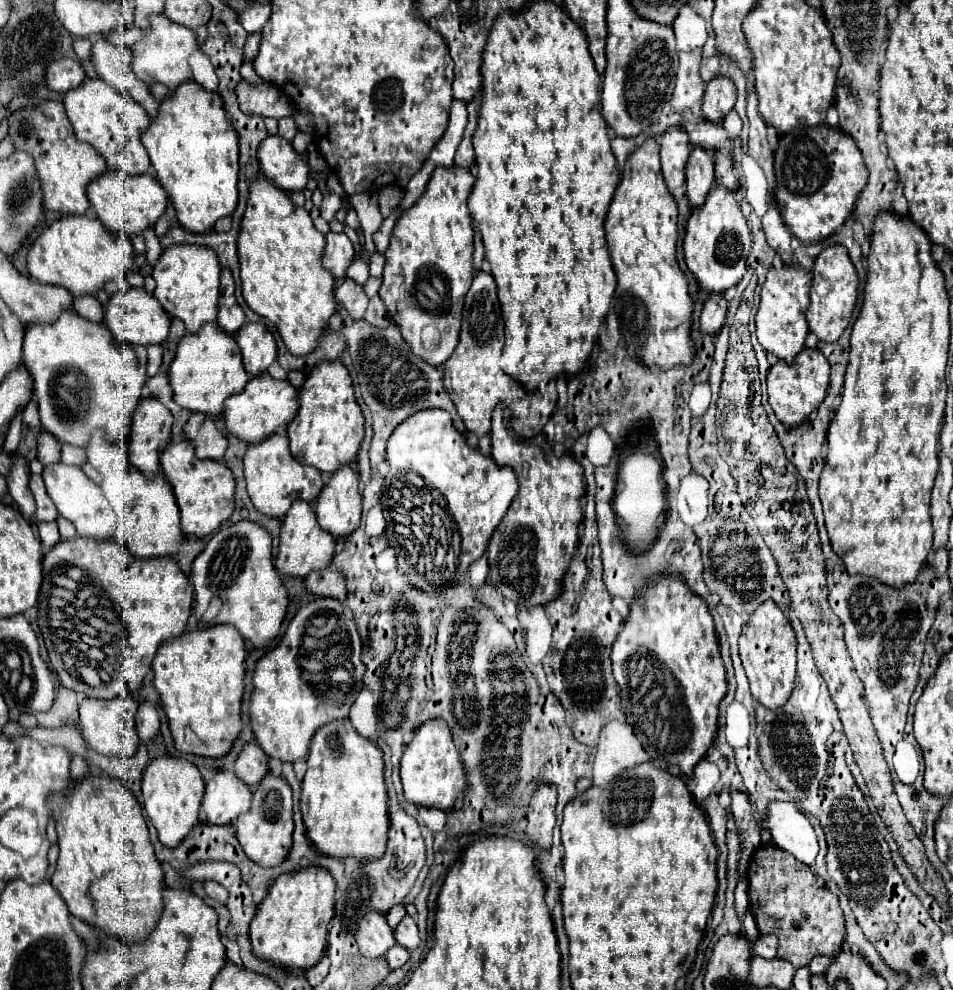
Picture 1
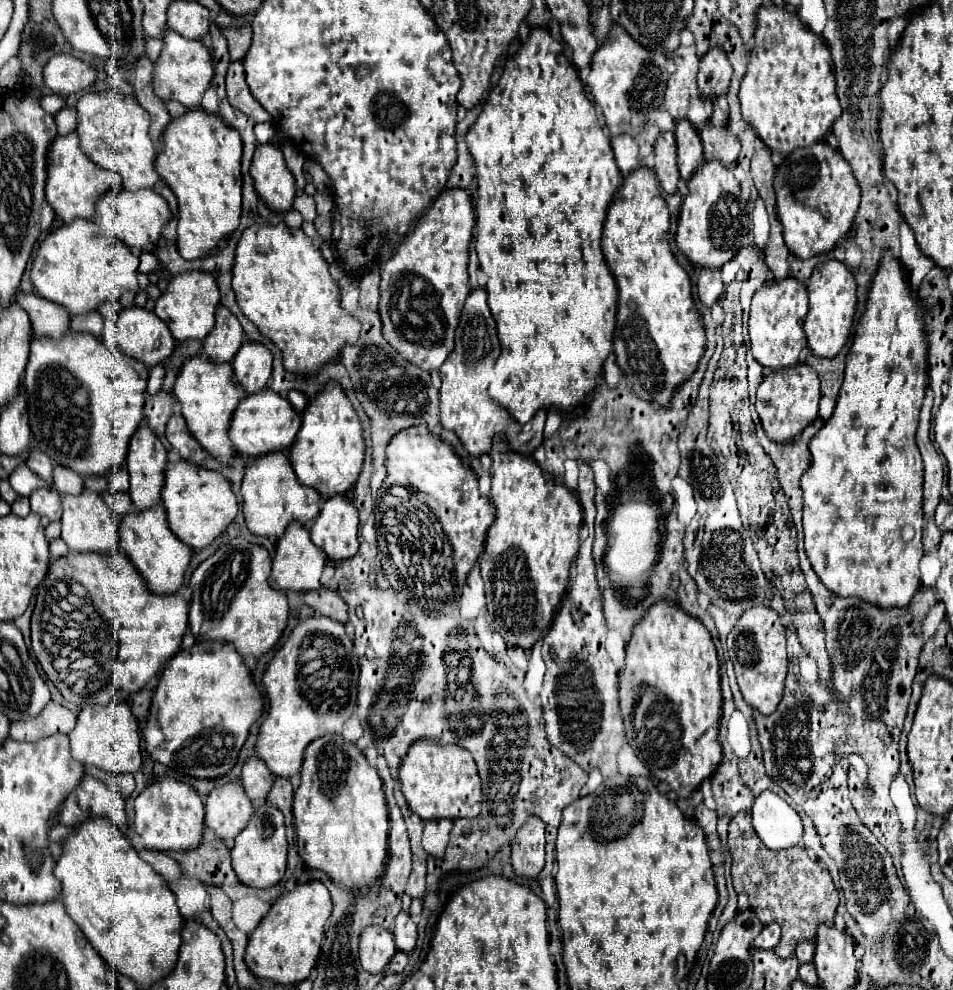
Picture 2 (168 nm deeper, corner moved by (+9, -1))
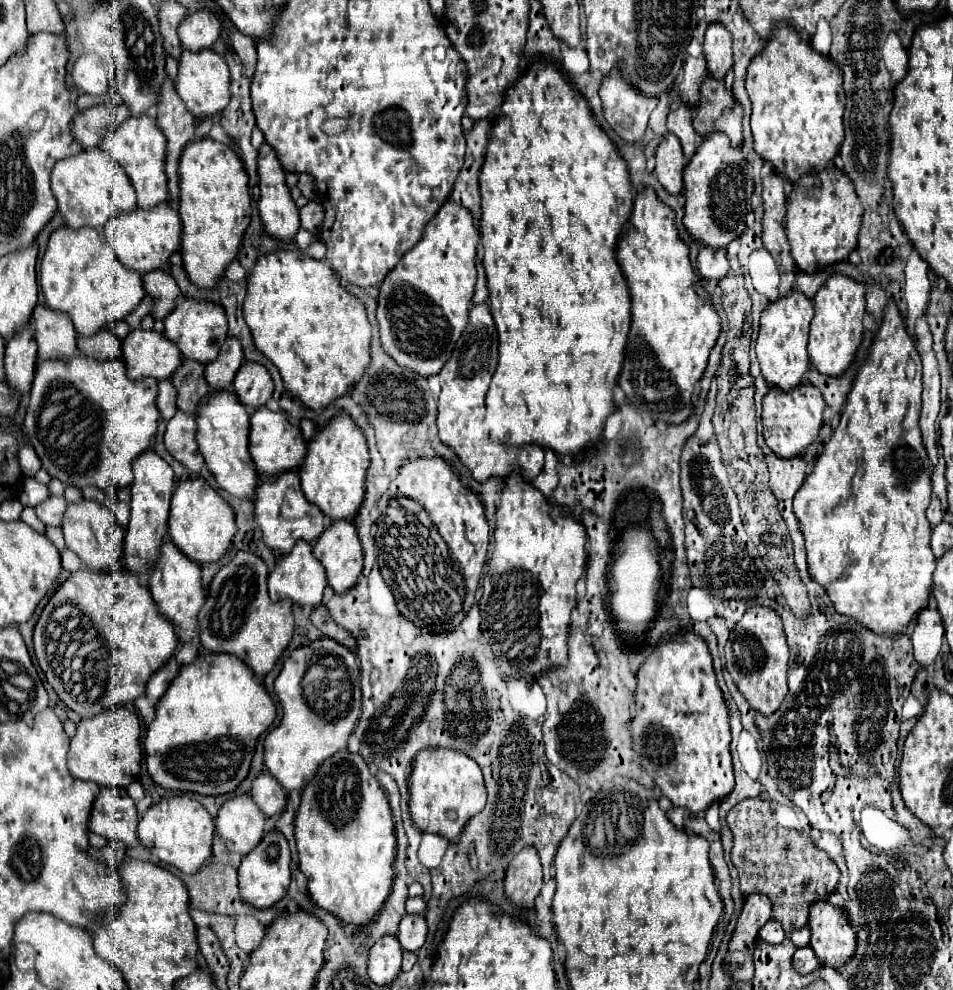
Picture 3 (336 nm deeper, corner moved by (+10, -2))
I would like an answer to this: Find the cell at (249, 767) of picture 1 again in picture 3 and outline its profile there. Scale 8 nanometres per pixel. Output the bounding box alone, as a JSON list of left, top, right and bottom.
[251,772,287,816]

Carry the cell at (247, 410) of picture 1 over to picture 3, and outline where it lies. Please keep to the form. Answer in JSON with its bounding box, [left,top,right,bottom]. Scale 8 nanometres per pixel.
[249,408,305,476]

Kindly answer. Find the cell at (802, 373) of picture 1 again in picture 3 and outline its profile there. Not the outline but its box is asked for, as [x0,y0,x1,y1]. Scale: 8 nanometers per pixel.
[761,384,825,458]

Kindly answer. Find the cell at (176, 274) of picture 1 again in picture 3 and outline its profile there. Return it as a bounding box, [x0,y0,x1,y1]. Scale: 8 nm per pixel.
[163,296,227,364]

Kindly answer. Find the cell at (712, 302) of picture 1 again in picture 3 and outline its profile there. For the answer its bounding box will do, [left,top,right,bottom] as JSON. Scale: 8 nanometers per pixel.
[697,248,729,284]

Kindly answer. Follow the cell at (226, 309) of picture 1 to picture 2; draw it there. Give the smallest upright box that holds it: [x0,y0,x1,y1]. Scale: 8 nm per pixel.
[204,305,244,363]

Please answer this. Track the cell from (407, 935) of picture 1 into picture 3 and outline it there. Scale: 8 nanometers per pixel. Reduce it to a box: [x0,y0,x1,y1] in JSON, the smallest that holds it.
[397,914,427,952]

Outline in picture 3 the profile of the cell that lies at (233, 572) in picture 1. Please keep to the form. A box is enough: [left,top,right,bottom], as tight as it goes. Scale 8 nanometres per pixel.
[199,552,293,676]

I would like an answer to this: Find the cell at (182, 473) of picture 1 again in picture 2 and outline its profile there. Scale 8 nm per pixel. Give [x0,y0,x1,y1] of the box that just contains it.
[162,461,238,549]

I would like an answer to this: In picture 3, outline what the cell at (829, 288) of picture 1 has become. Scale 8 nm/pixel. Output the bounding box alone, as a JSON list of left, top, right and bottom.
[807,272,865,376]

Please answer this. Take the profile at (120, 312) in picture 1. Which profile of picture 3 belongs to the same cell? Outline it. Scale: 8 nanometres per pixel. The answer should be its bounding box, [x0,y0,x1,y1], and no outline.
[123,328,181,380]

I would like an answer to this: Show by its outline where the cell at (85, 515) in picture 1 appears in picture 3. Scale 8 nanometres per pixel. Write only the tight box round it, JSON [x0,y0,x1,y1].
[61,498,125,572]

